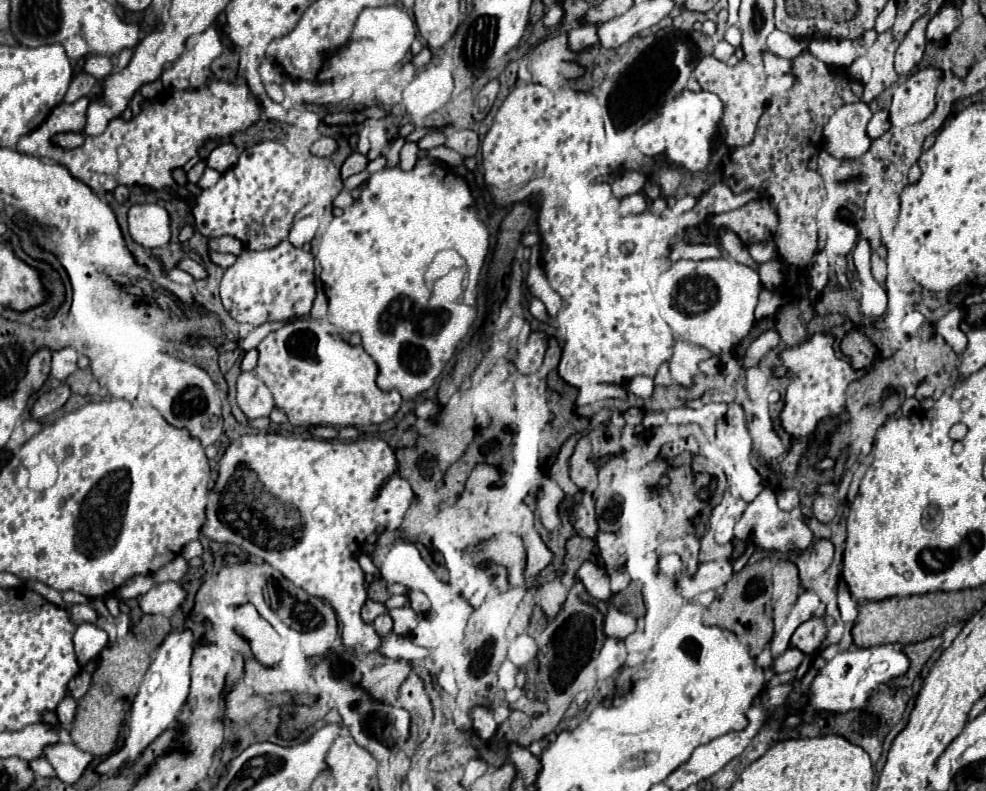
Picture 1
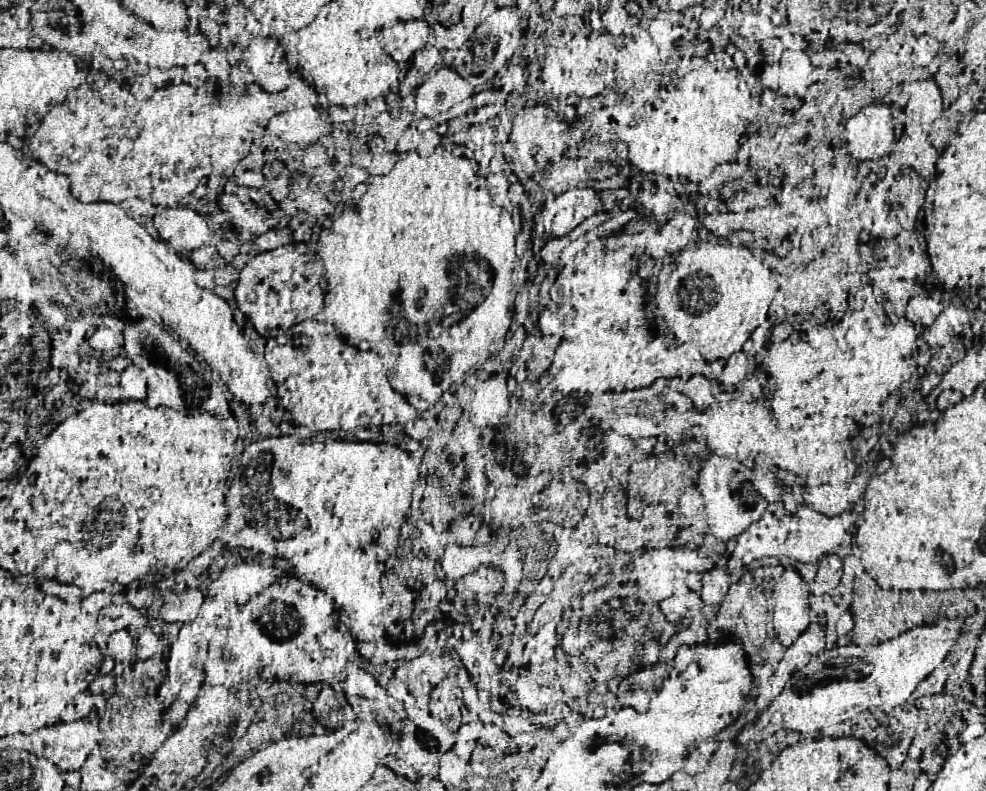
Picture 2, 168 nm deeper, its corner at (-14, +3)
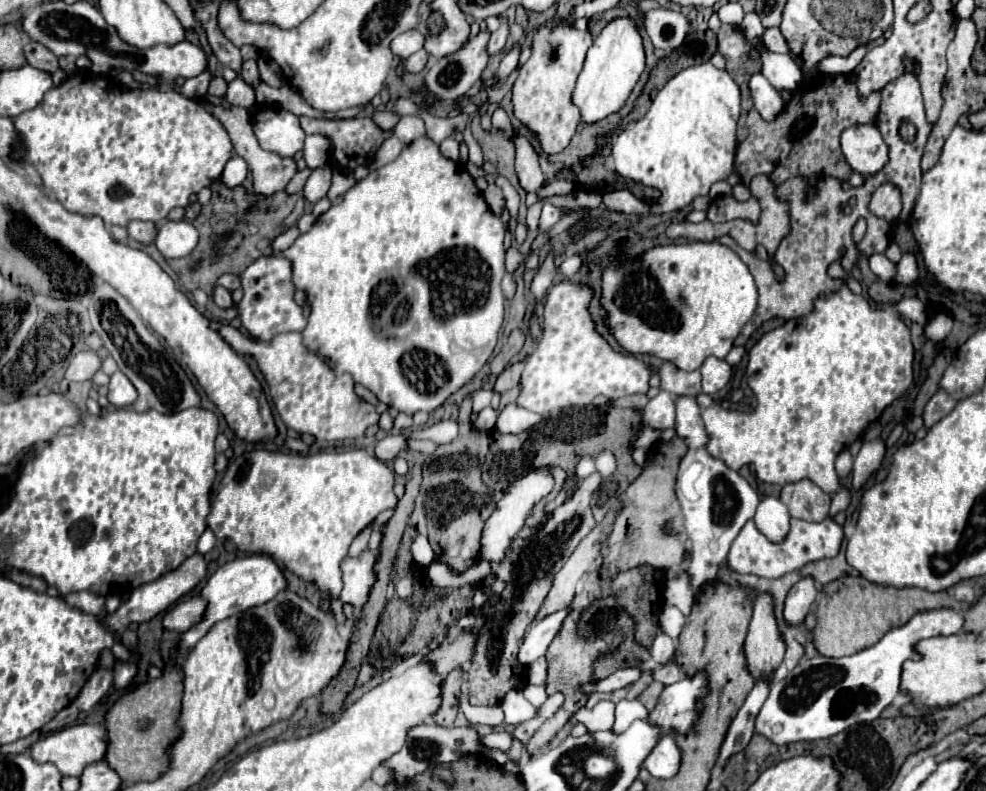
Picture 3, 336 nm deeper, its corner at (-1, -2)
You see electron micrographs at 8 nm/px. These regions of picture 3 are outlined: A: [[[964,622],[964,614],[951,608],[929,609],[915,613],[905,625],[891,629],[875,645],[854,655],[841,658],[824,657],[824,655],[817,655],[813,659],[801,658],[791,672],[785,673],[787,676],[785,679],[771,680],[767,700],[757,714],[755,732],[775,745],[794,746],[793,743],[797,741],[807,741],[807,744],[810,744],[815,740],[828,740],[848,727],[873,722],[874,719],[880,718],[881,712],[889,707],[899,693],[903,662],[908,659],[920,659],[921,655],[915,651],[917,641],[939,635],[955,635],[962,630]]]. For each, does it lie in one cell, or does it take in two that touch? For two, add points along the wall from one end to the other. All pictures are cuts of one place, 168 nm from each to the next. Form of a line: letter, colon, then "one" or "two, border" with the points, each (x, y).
A: one

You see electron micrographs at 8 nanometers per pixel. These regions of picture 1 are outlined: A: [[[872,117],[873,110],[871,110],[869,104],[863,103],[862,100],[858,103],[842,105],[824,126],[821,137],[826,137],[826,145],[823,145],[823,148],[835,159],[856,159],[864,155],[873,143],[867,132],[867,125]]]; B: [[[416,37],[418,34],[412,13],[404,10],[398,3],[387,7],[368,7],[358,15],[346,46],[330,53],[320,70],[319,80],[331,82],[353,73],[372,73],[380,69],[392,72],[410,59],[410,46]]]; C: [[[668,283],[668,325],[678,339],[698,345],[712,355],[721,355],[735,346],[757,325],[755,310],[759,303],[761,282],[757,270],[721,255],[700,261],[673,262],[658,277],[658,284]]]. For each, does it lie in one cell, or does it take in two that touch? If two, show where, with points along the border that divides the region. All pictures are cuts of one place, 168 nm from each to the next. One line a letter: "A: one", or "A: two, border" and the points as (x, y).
A: one
B: one
C: one

